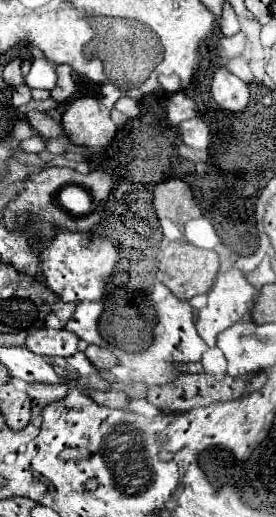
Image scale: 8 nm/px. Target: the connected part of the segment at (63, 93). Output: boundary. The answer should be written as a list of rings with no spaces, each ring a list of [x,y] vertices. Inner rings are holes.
[[[59,65],[59,67],[57,67],[57,85],[55,85],[55,89],[51,91],[51,97],[63,103],[63,101],[73,99],[73,97],[77,95],[77,91],[79,91],[79,85],[77,85],[77,81],[73,79],[71,67]]]

